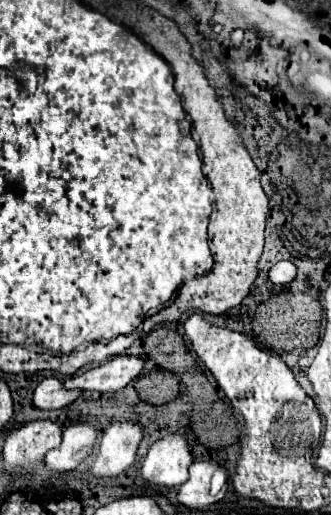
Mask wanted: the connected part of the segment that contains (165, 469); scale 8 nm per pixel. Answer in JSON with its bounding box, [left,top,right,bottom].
[141,434,193,486]

